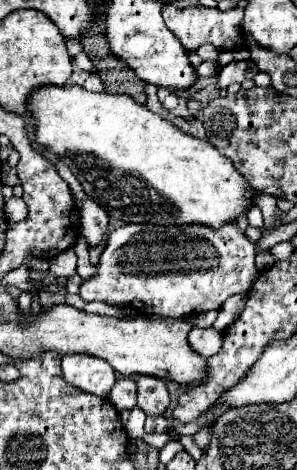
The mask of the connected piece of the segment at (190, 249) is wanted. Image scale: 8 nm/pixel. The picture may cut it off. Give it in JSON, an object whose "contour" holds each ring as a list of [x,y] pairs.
{"contour":[[[124,224],[120,228],[114,228],[110,234],[108,234],[108,242],[104,246],[104,252],[100,254],[100,260],[96,264],[96,276],[92,276],[92,280],[84,280],[80,284],[80,298],[86,300],[86,302],[92,302],[92,300],[100,300],[100,302],[106,302],[106,304],[116,304],[116,306],[130,306],[134,308],[138,314],[148,314],[148,316],[166,316],[166,318],[180,318],[180,316],[192,316],[192,314],[202,314],[204,310],[218,310],[226,298],[230,298],[232,294],[246,294],[252,284],[256,282],[256,276],[258,276],[258,268],[254,264],[254,258],[256,258],[256,250],[254,250],[254,244],[248,240],[246,232],[236,224],[222,224],[218,230],[214,228],[208,228],[206,224],[184,224],[184,226],[156,226],[156,224]]]}

